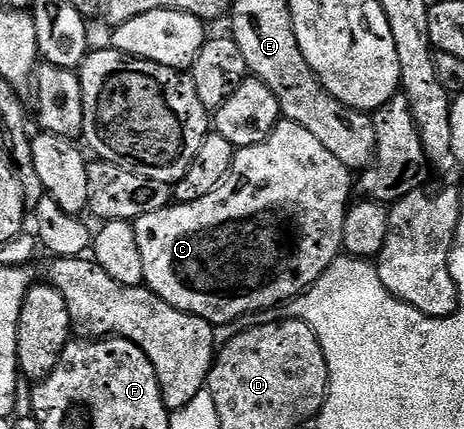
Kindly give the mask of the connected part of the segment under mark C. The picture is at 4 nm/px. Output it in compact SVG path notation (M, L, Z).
M280 118L279 124L264 139L236 150L229 173L207 195L202 195L192 203L172 202L168 206L145 213L140 219L134 220L137 249L141 249L141 265L145 265L143 283L169 305L182 311L190 311L193 315L201 315L208 321L215 321L220 317L227 321L238 320L242 317L241 315L247 315L258 307L275 307L286 299L294 300L302 296L303 292L311 284L316 283L327 272L327 268L340 258L343 251L345 217L353 199L351 191L353 195L352 168L346 167L305 125L295 123L292 119Z

